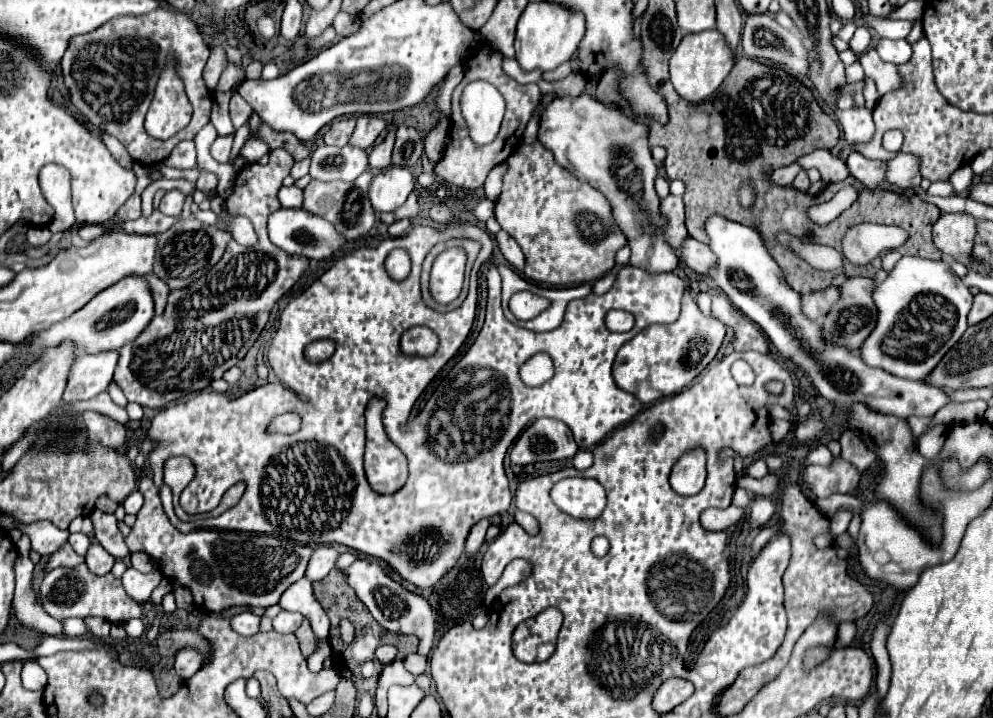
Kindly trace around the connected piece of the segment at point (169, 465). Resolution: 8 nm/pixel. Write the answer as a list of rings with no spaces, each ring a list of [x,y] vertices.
[[[171,457],[164,465],[164,482],[173,492],[173,505],[179,519],[189,521],[191,517],[181,509],[179,498],[185,485],[193,479],[195,467],[187,457]]]

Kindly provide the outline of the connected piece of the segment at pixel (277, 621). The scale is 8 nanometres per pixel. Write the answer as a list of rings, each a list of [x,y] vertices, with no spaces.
[[[281,611],[275,619],[273,619],[273,629],[277,633],[295,633],[301,625],[303,617],[297,613],[289,613],[289,611]]]

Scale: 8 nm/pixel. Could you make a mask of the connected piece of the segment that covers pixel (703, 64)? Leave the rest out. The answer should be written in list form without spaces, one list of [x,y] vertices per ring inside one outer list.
[[[717,29],[689,33],[683,37],[681,45],[675,49],[675,53],[671,57],[671,63],[669,63],[671,83],[683,99],[687,99],[691,103],[701,103],[725,81],[725,77],[729,75],[733,65],[735,65],[735,53],[729,47],[729,43],[725,43],[725,37],[719,35]]]

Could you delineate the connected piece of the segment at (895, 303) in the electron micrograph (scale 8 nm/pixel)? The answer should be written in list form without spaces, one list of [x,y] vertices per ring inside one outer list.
[[[901,257],[893,271],[887,275],[887,279],[875,287],[873,301],[879,311],[877,325],[861,345],[859,357],[869,367],[879,367],[895,377],[917,381],[931,373],[931,369],[941,361],[945,351],[949,351],[949,347],[953,347],[969,327],[967,315],[973,303],[973,295],[963,285],[963,281],[949,269],[949,263],[945,259],[931,261],[921,257]]]

